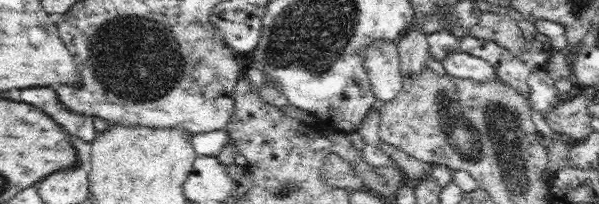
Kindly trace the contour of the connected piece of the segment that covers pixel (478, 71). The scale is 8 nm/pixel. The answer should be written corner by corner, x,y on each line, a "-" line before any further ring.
462,50
447,52
440,62
446,73
456,78
470,79
476,83
486,83
497,78
496,69
487,60

